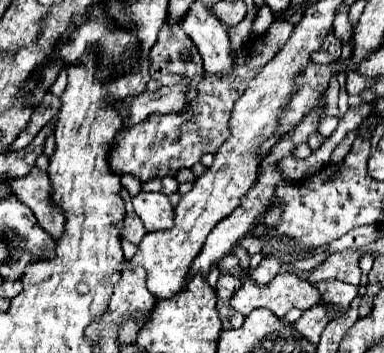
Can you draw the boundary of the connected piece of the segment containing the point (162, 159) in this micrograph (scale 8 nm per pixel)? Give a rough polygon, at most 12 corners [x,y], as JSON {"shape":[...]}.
{"shape":[[275,21],[205,75],[183,111],[117,137],[109,165],[141,181],[175,177],[229,137],[247,83],[291,37]]}

